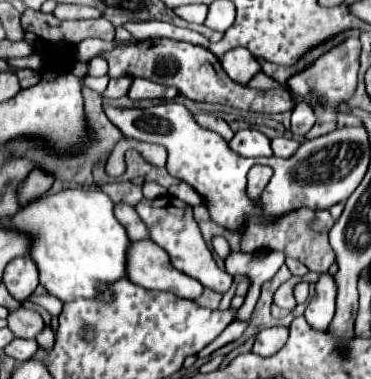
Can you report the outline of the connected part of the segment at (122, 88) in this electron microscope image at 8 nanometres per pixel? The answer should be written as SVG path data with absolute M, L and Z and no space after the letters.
M133 77L111 79L109 85L107 85L107 89L105 89L105 93L103 93L103 97L111 97L111 99L113 99L113 97L121 97L121 95L125 95L125 93L129 91L131 83L133 83Z

